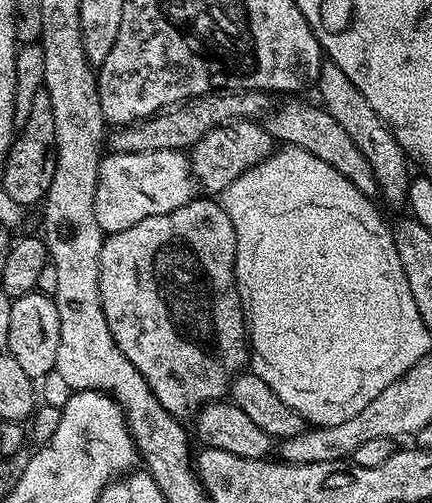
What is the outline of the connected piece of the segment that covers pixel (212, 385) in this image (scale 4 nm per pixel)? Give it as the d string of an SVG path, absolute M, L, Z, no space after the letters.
M205 196L194 197L183 208L175 208L175 212L167 212L159 216L151 216L147 220L139 220L131 228L127 228L118 234L110 234L106 237L101 249L101 303L103 304L103 316L107 316L107 328L111 328L111 336L115 344L135 364L135 368L147 380L155 400L163 404L167 413L178 420L194 410L200 411L206 404L212 404L224 399L229 393L230 382L250 365L251 350L247 345L247 319L243 299L239 296L237 277L235 276L235 260L237 259L237 241L235 240L235 228L231 224L231 216L227 216L224 205L220 201L210 200Z

